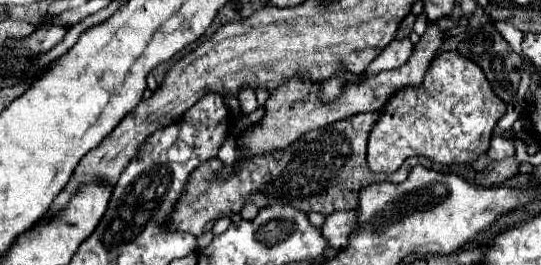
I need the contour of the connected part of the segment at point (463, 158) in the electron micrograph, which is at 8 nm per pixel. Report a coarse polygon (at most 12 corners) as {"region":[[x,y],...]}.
{"region":[[459,52],[385,104],[369,170],[489,150],[505,102]]}

